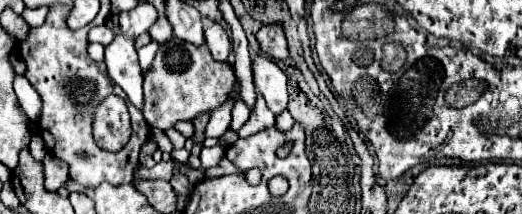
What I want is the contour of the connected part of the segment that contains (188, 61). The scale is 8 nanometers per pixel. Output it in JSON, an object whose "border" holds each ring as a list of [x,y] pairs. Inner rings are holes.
{"border":[[[171,39],[159,45],[155,65],[145,75],[145,107],[143,115],[151,127],[171,129],[179,121],[193,121],[197,115],[211,113],[221,107],[235,85],[235,73],[229,63],[219,63],[209,55],[209,49],[195,47],[181,39]]]}

